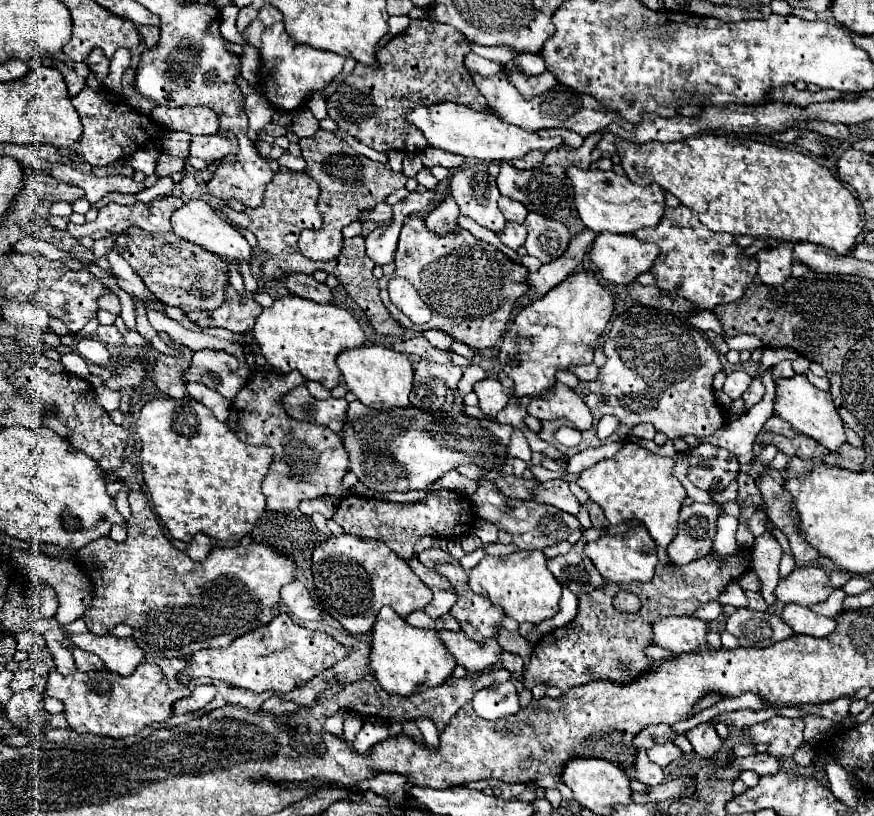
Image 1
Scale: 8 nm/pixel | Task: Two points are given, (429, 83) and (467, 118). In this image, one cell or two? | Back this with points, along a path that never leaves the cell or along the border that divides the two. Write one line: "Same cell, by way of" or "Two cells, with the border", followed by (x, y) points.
Two cells, with the border (431, 146), (420, 129), (411, 126), (406, 121), (406, 115), (416, 107), (452, 102), (471, 107), (476, 111), (487, 110)

